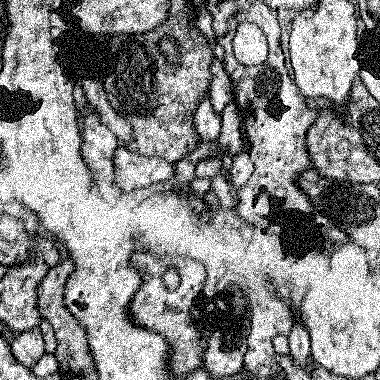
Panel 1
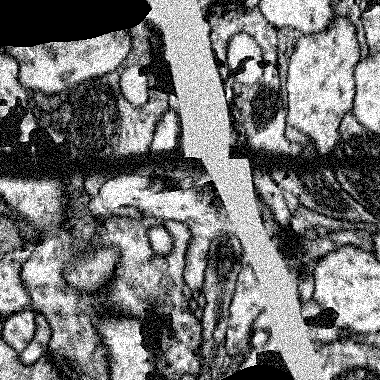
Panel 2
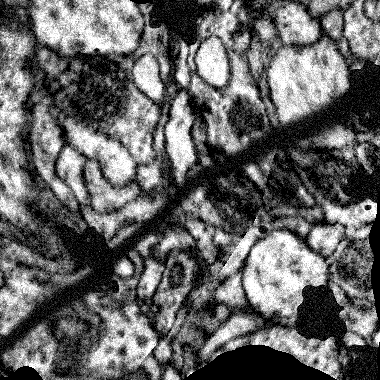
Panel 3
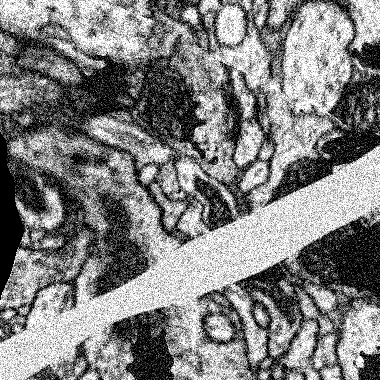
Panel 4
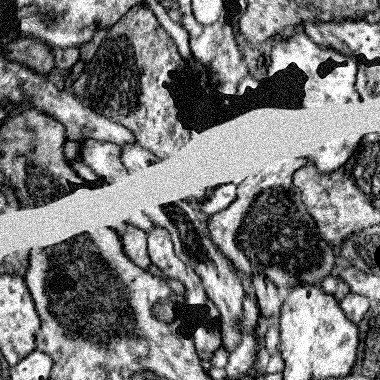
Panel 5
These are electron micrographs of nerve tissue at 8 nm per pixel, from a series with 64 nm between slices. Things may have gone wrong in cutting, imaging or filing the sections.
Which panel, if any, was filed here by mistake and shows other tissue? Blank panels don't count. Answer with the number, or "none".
none

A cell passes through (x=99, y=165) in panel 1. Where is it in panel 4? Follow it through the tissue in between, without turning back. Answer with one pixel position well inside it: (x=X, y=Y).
(x=148, y=174)

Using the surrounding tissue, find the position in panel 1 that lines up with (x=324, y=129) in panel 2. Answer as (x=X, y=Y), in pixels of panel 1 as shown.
(x=336, y=102)

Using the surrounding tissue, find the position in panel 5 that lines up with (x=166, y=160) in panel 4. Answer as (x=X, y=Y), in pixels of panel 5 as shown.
(x=101, y=134)

